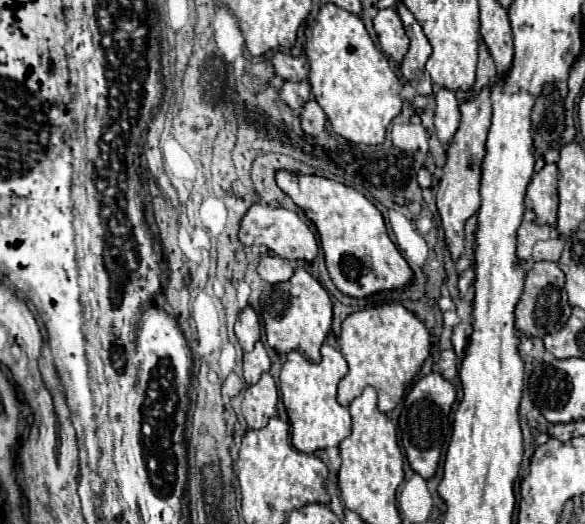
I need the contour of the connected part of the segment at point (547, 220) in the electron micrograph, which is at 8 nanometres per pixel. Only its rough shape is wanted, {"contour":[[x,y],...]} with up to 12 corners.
{"contour":[[547,164],[527,186],[535,222],[557,226],[557,166]]}

